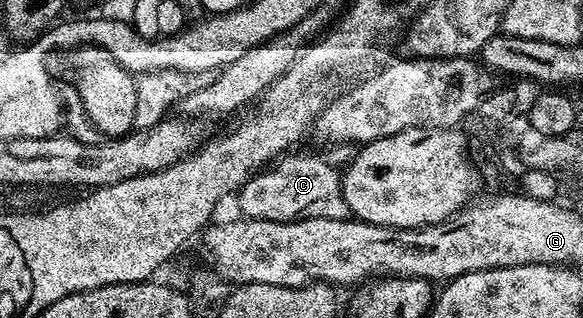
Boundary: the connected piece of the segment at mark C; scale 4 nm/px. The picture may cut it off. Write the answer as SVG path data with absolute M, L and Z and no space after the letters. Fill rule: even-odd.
M289 153L271 168L253 174L252 179L239 190L238 199L240 198L240 210L244 218L296 222L299 218L342 220L349 217L341 167L336 167L335 160L324 154L296 153Z

